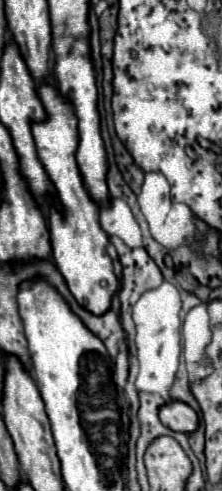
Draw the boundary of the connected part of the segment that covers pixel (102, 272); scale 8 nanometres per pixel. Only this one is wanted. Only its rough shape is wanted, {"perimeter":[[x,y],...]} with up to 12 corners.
{"perimeter":[[39,84],[37,154],[63,214],[49,206],[53,262],[79,306],[111,310],[119,280],[109,236],[75,162],[77,118]]}

